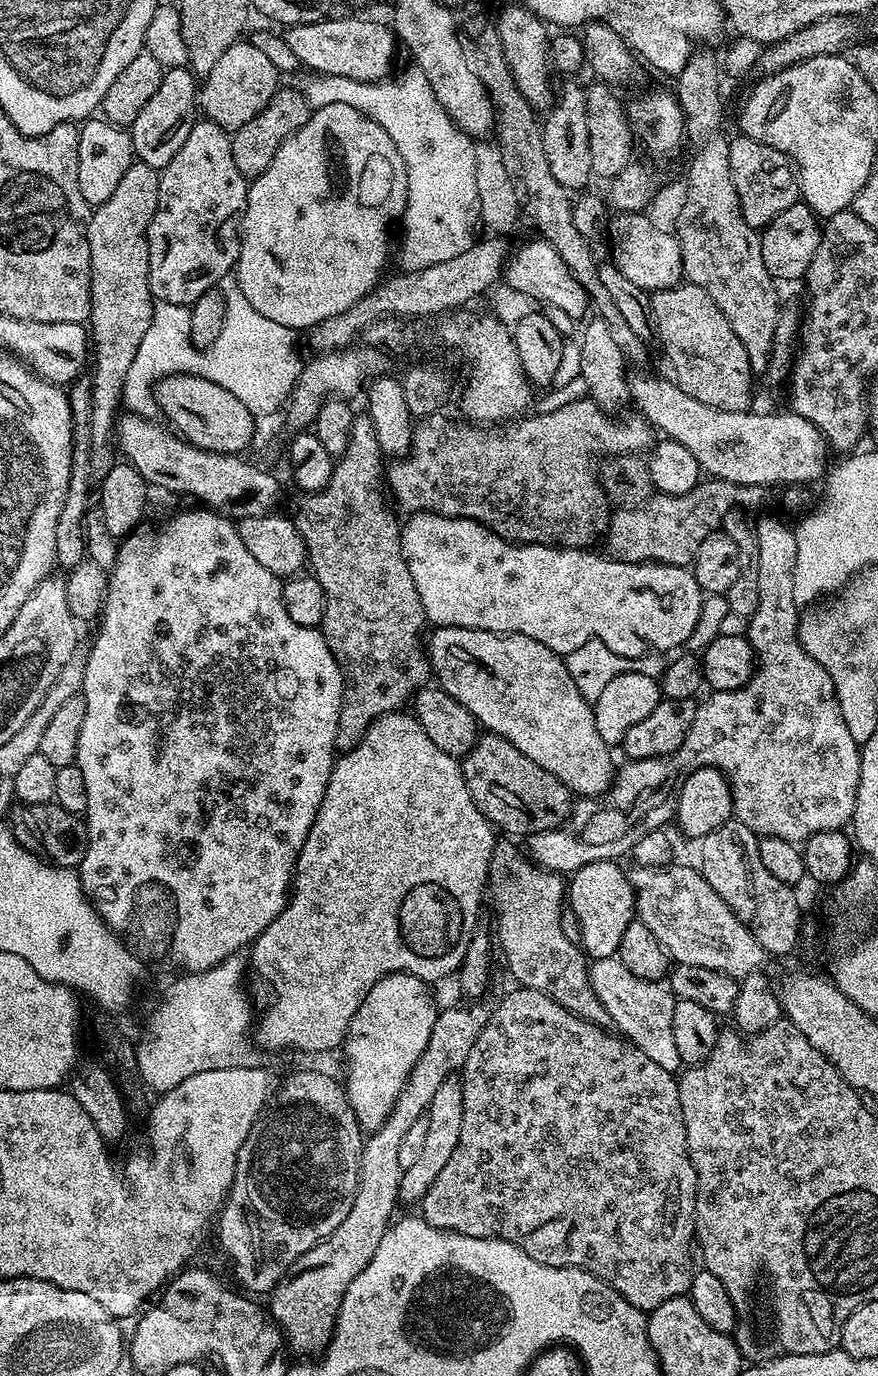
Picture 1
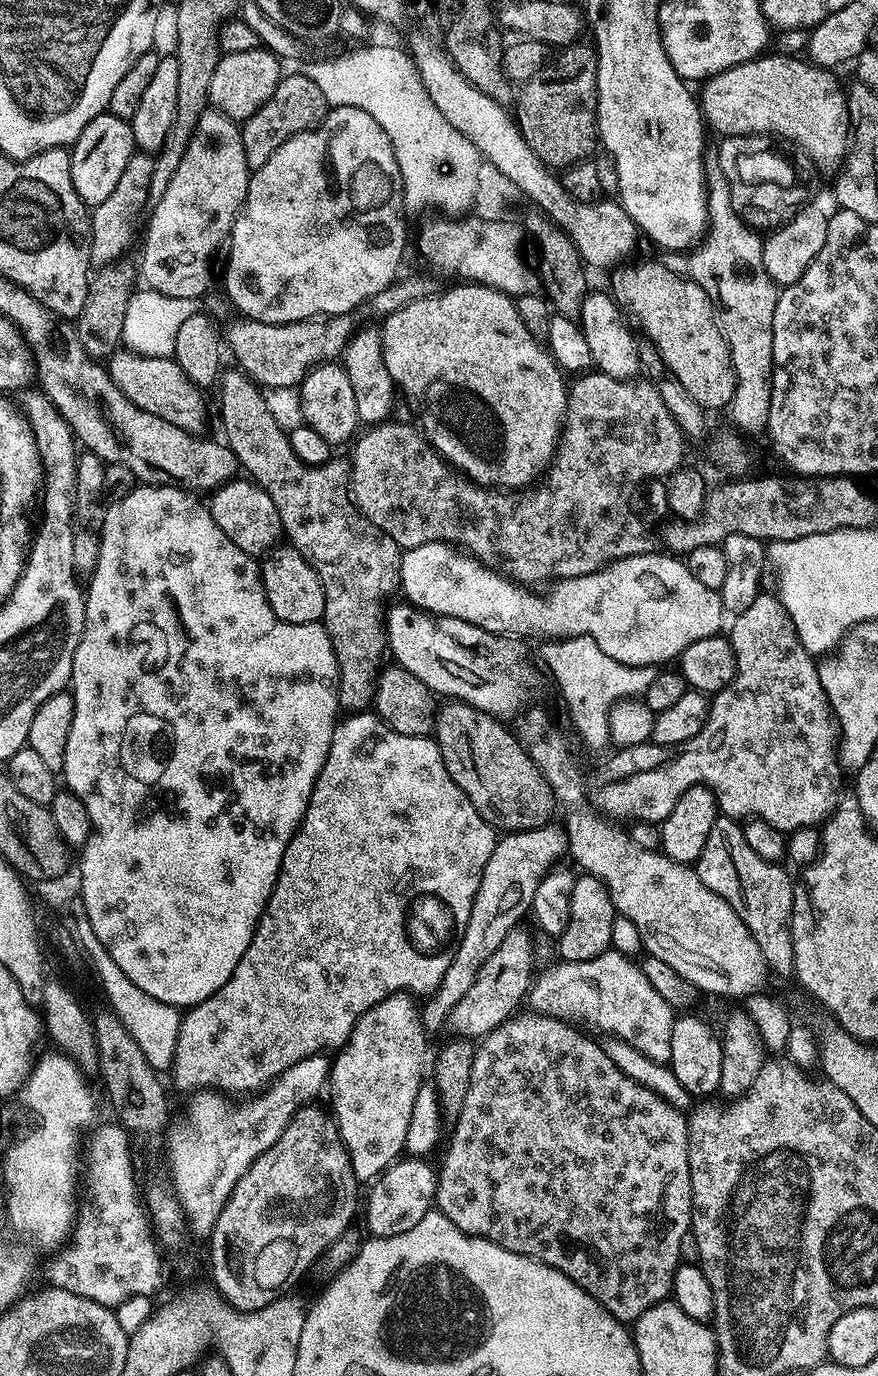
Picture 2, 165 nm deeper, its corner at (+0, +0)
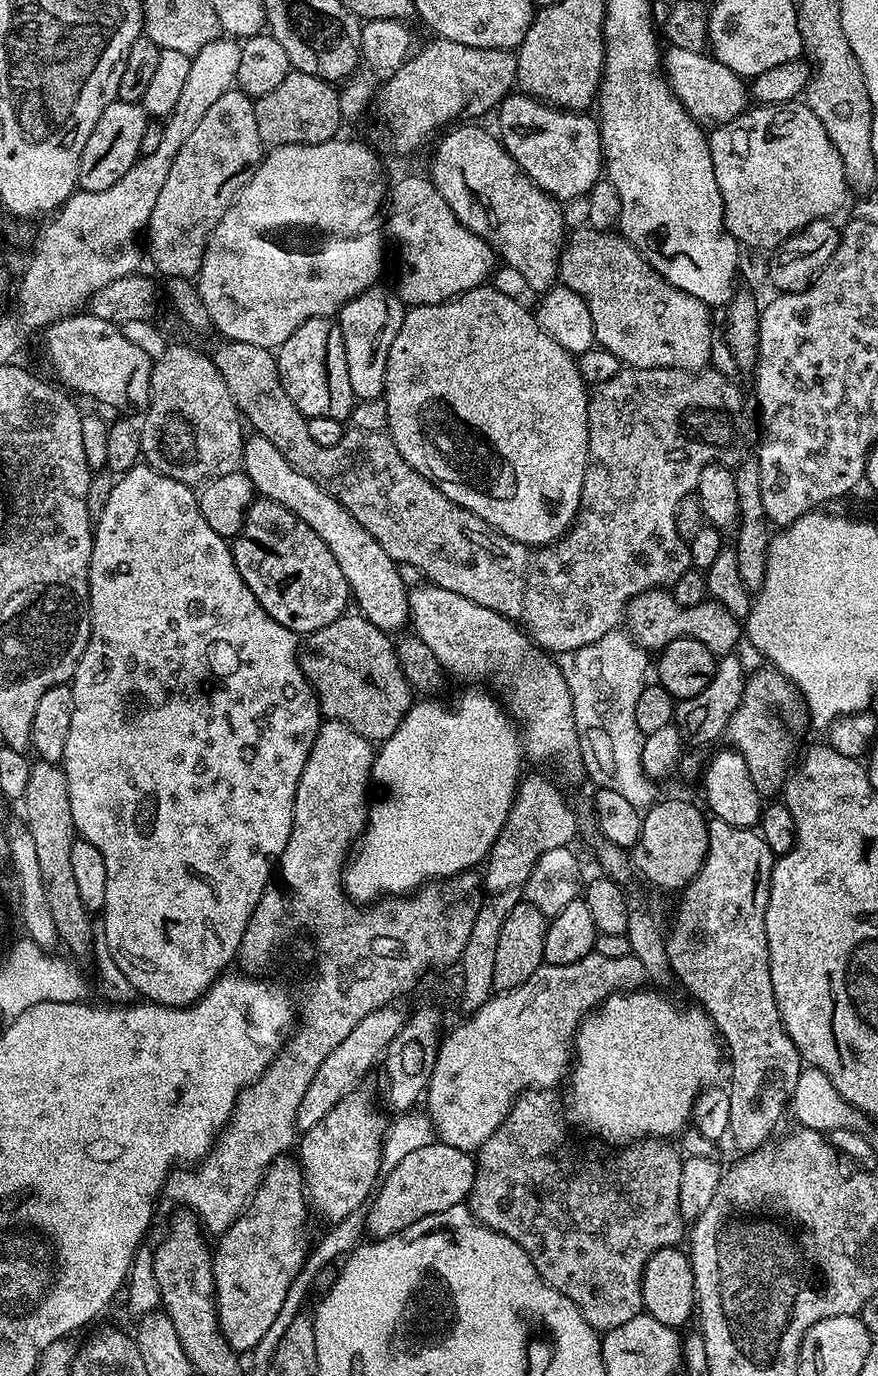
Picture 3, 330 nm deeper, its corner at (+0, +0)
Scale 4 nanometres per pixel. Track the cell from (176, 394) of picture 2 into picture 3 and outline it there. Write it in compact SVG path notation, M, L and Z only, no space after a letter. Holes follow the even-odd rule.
M77 314L52 322L44 328L42 337L48 364L65 389L81 392L108 408L117 408L120 414L140 414L148 407L154 360L124 336L121 325Z

